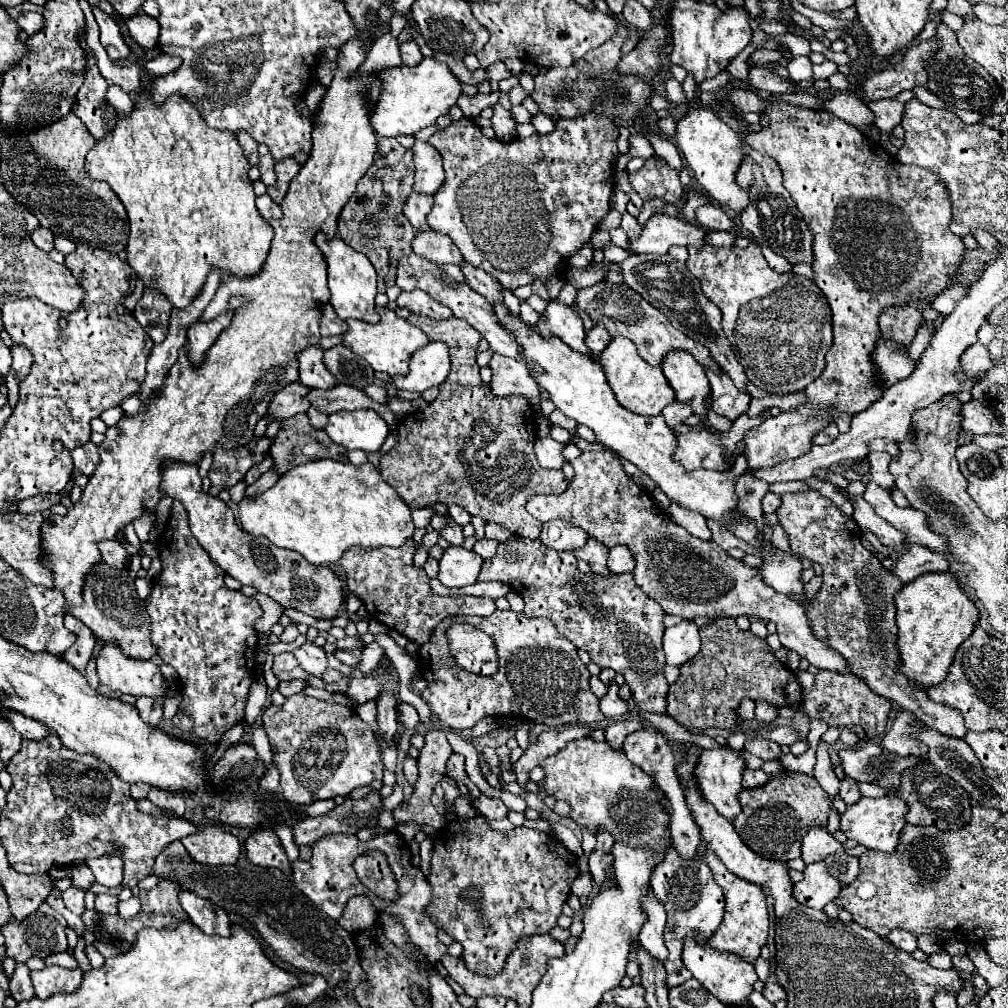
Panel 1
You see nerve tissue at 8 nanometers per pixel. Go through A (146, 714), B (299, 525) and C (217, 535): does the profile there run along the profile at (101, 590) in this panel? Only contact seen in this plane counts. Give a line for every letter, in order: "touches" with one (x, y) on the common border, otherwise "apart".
A: apart
B: apart
C: apart

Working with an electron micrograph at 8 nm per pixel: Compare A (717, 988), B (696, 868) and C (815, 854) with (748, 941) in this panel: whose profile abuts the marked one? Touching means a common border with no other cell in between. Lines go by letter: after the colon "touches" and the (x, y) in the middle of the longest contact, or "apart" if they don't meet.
A: touches (729, 951)
B: touches (722, 891)
C: apart

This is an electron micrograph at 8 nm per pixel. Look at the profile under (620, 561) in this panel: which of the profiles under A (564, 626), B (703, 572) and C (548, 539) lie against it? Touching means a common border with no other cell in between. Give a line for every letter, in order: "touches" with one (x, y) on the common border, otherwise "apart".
A: touches (621, 573)
B: touches (630, 553)
C: apart

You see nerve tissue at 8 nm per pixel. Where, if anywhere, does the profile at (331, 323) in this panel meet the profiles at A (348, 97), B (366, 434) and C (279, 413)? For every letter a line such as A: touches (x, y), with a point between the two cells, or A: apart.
A: touches (319, 317)
B: apart
C: apart

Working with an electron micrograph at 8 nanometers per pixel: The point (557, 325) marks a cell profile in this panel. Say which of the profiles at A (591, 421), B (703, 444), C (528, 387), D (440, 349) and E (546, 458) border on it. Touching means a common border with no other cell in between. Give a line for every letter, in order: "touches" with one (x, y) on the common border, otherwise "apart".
A: touches (565, 343)
B: apart
C: apart
D: apart
E: apart

